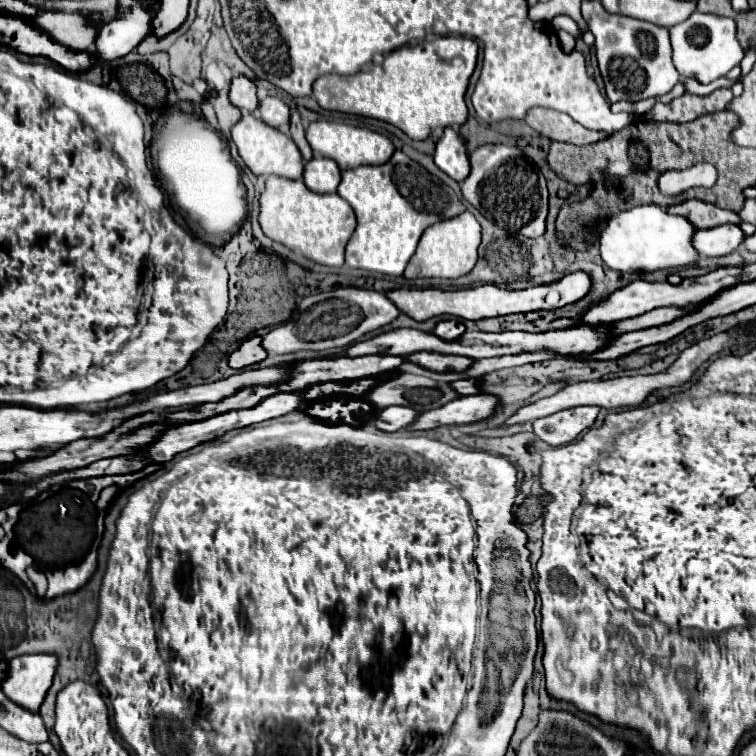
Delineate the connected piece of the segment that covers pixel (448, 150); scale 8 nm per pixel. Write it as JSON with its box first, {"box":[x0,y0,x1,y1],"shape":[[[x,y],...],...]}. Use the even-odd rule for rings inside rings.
{"box":[434,127,470,181],"shape":[[[452,127],[444,129],[442,137],[436,143],[436,153],[434,153],[434,163],[452,179],[464,181],[470,171],[468,163],[468,151],[466,151],[466,141],[460,133],[456,133]]]}

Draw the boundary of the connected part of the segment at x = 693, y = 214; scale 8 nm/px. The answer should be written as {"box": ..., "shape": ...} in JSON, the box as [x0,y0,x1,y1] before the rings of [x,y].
{"box":[666,205,740,229],"shape":[[[672,205],[666,209],[672,215],[680,215],[686,217],[688,221],[708,221],[708,223],[698,223],[694,225],[696,229],[710,229],[710,227],[718,227],[718,225],[726,225],[726,223],[740,223],[740,217],[732,211],[680,211],[680,205]]]}

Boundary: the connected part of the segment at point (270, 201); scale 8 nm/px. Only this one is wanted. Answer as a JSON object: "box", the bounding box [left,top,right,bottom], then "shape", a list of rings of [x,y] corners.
{"box":[260,177,356,267],"shape":[[[268,177],[266,189],[260,197],[260,225],[266,237],[290,249],[298,249],[304,257],[320,265],[342,267],[344,247],[356,229],[356,215],[338,193],[318,195],[310,191],[302,181]]]}

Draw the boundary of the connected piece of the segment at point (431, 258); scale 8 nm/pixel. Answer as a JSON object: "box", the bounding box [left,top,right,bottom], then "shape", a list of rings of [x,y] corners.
{"box":[404,211,480,279],"shape":[[[466,211],[454,219],[440,221],[428,231],[424,231],[418,249],[414,257],[410,259],[404,277],[406,279],[416,279],[416,277],[440,277],[440,279],[458,279],[466,273],[472,271],[478,259],[478,245],[480,245],[480,223],[476,217]]]}

